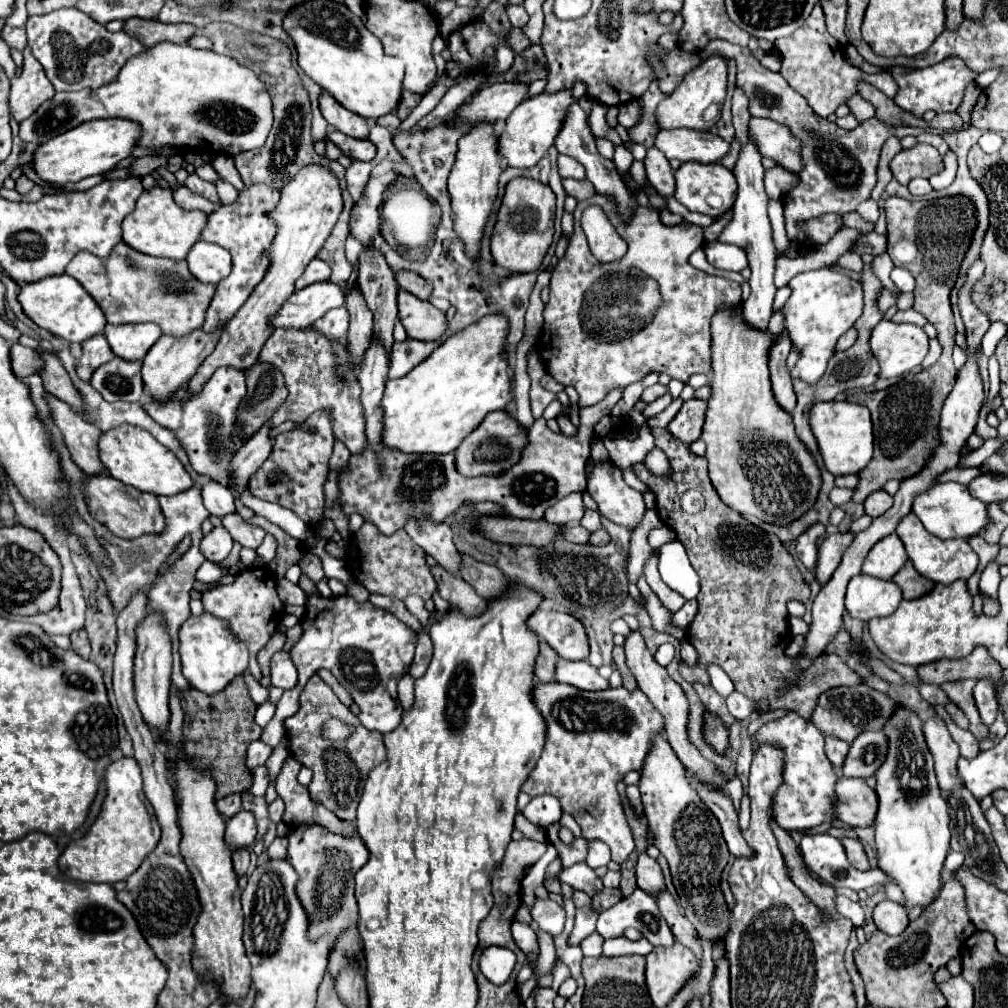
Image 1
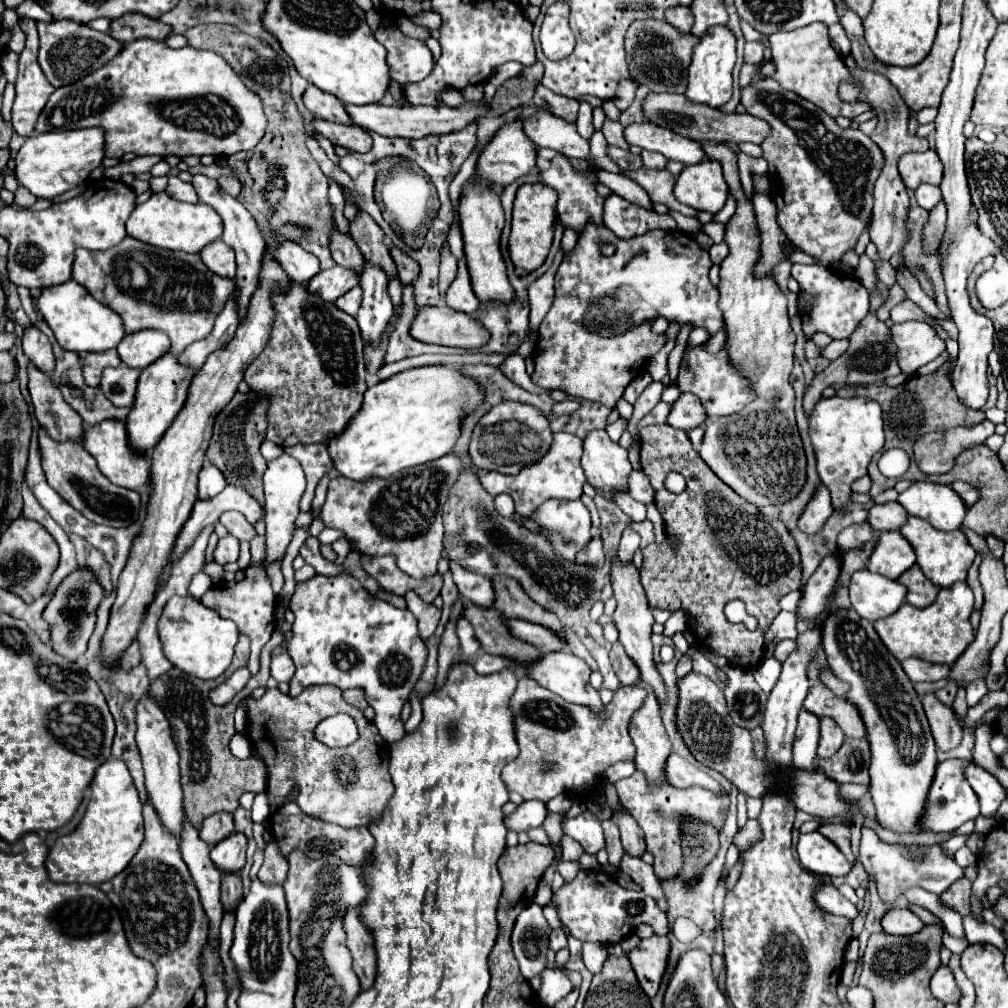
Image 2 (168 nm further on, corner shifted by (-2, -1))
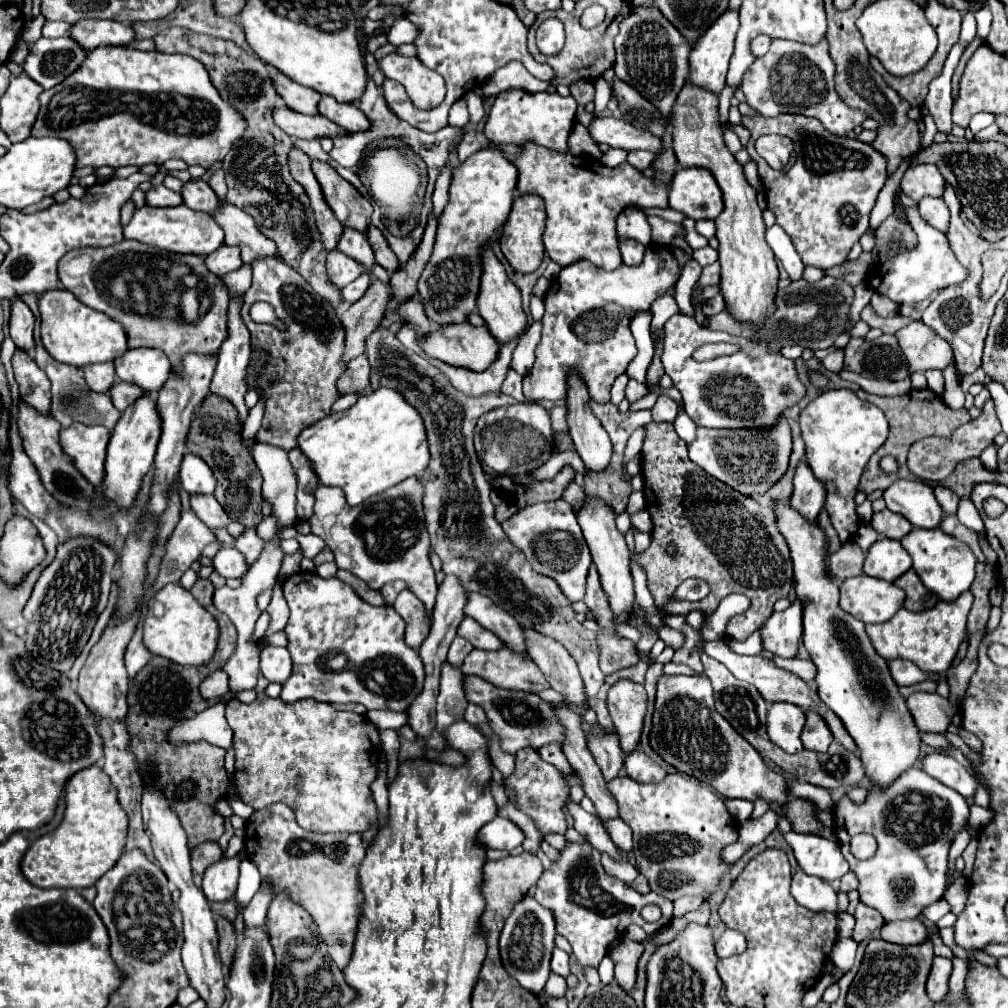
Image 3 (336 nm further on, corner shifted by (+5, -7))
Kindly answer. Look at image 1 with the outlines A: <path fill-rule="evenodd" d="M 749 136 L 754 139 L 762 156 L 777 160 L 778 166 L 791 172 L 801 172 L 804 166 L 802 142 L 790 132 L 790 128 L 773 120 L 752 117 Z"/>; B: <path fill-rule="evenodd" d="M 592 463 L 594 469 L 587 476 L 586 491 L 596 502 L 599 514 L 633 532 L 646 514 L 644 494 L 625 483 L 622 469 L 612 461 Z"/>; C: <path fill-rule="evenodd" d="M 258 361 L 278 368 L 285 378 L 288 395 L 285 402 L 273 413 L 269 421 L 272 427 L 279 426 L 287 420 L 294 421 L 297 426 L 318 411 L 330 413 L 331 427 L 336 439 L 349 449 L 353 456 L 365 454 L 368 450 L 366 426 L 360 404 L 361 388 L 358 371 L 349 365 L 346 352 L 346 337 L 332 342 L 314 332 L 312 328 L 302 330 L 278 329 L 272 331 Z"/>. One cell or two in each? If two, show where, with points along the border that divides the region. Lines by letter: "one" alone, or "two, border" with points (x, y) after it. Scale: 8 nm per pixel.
A: one
B: one
C: one

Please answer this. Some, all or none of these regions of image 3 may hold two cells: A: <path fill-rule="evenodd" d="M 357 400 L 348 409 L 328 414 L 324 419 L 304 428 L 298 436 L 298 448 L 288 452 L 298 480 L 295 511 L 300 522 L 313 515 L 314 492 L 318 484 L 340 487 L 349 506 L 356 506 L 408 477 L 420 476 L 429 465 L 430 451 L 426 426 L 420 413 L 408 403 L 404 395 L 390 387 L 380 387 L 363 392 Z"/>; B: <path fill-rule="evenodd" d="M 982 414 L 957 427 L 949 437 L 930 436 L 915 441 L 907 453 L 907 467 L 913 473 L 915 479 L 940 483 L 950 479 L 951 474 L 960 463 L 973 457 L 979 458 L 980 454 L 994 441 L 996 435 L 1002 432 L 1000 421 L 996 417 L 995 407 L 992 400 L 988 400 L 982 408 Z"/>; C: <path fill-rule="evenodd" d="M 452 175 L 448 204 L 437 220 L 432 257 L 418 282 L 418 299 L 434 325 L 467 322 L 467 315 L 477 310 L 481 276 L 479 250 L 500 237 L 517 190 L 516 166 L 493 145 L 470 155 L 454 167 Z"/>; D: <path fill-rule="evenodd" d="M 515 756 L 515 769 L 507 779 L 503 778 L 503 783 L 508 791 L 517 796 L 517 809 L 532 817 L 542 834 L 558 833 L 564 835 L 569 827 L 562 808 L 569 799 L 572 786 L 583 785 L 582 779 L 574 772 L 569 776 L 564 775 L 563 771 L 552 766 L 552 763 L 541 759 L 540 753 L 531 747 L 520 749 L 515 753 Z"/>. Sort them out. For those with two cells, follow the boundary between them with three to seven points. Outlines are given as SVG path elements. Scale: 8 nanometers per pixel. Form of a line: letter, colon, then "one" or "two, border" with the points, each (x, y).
A: two, border (298, 447), (311, 463), (319, 483)
B: one
C: one
D: one

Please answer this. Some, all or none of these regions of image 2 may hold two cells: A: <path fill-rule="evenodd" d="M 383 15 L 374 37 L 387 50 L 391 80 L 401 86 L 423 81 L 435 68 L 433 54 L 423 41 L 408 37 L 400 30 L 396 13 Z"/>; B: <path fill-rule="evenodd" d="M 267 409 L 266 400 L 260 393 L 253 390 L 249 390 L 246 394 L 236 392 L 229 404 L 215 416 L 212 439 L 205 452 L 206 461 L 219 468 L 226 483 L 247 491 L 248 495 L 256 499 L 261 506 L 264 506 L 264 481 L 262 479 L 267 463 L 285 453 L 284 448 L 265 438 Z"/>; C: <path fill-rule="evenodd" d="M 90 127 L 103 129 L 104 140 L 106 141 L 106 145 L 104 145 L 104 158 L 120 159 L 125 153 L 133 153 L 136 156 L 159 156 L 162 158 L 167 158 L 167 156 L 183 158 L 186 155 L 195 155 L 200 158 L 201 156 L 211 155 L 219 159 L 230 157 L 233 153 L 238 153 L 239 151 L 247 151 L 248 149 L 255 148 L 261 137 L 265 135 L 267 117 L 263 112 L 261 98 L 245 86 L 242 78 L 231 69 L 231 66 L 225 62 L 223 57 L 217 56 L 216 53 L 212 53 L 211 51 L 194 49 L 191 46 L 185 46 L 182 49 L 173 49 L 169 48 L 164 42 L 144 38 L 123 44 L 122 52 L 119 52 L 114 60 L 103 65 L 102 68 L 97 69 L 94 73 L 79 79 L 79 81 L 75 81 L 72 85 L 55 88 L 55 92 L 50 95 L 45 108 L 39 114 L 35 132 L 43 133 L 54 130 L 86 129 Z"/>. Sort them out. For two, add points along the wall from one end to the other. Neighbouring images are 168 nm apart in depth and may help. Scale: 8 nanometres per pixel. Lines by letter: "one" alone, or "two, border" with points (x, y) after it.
A: one
B: two, border (266, 438), (260, 444), (258, 450), (267, 462)
C: one

